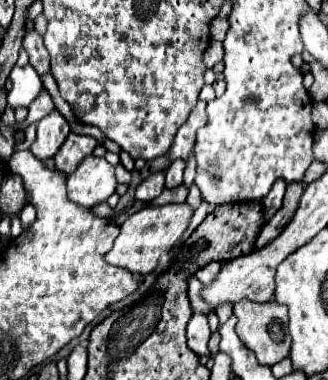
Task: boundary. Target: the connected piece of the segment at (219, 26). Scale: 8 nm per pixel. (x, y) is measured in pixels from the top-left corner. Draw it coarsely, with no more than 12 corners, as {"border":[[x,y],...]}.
{"border":[[218,19],[210,23],[210,37],[224,41],[228,21]]}

